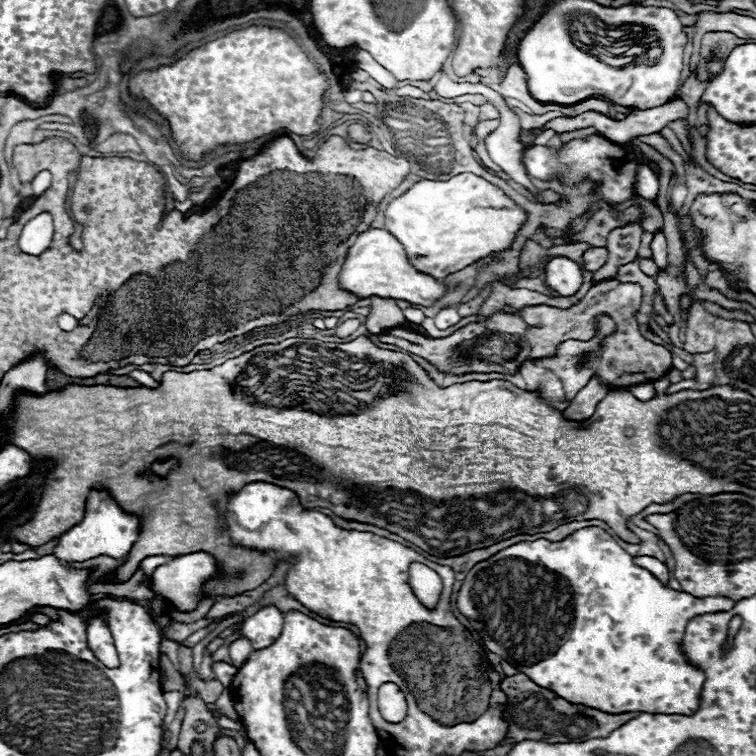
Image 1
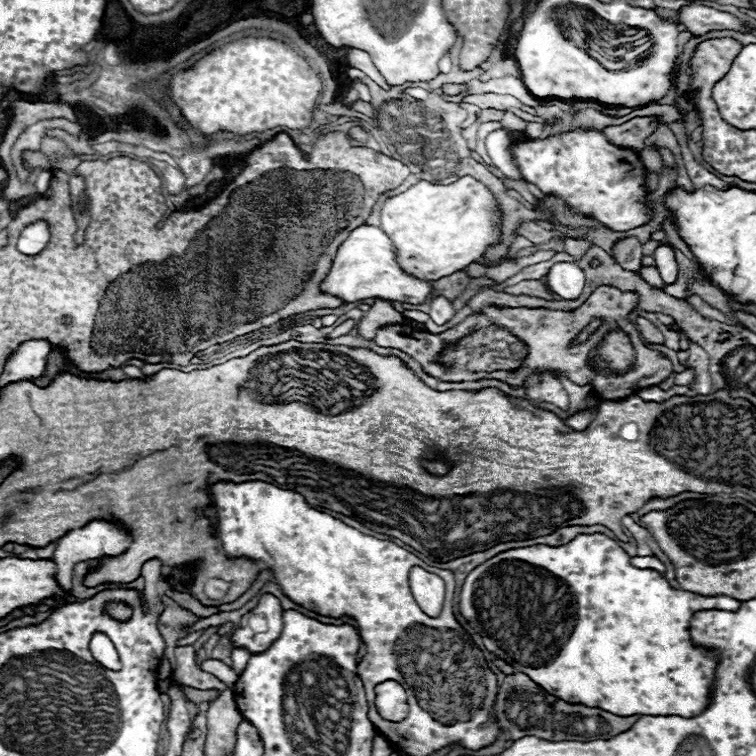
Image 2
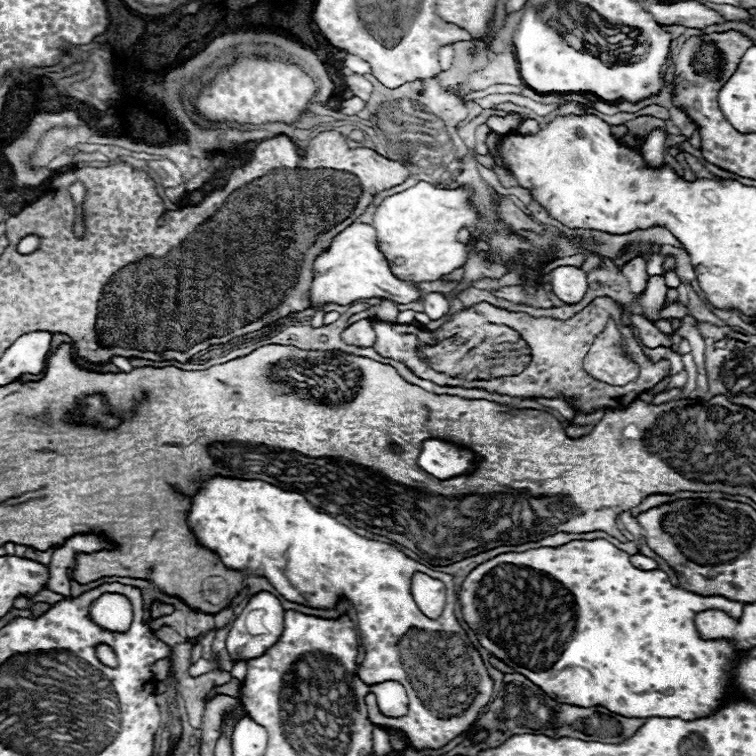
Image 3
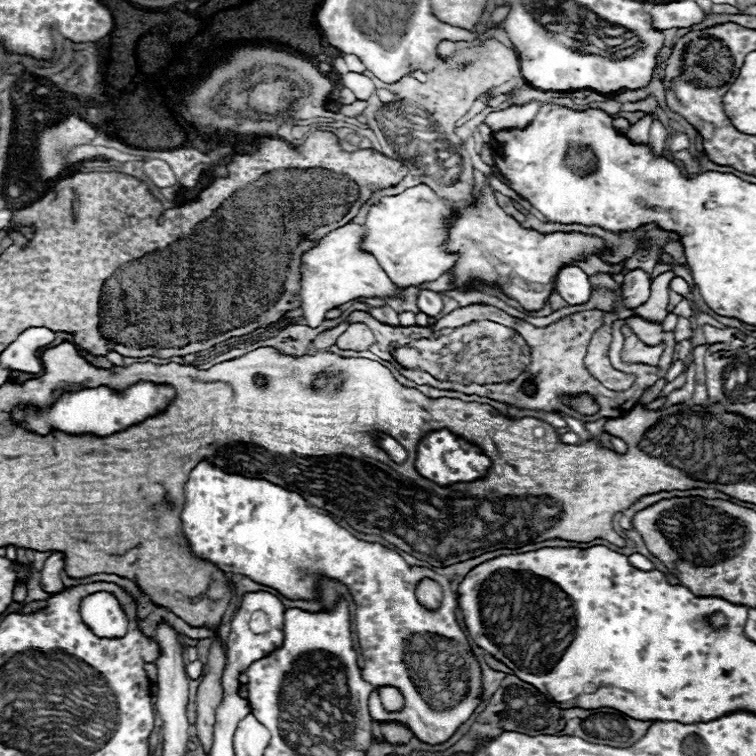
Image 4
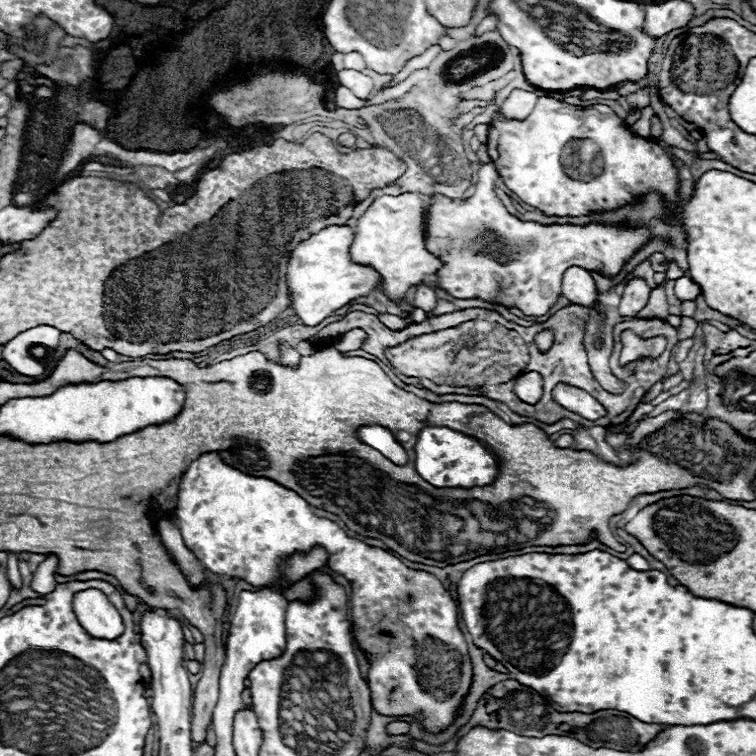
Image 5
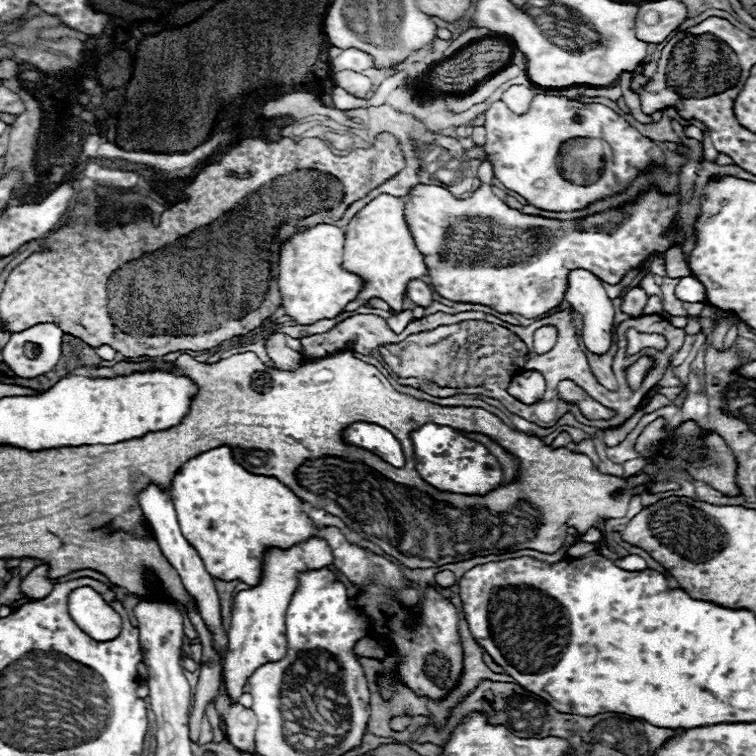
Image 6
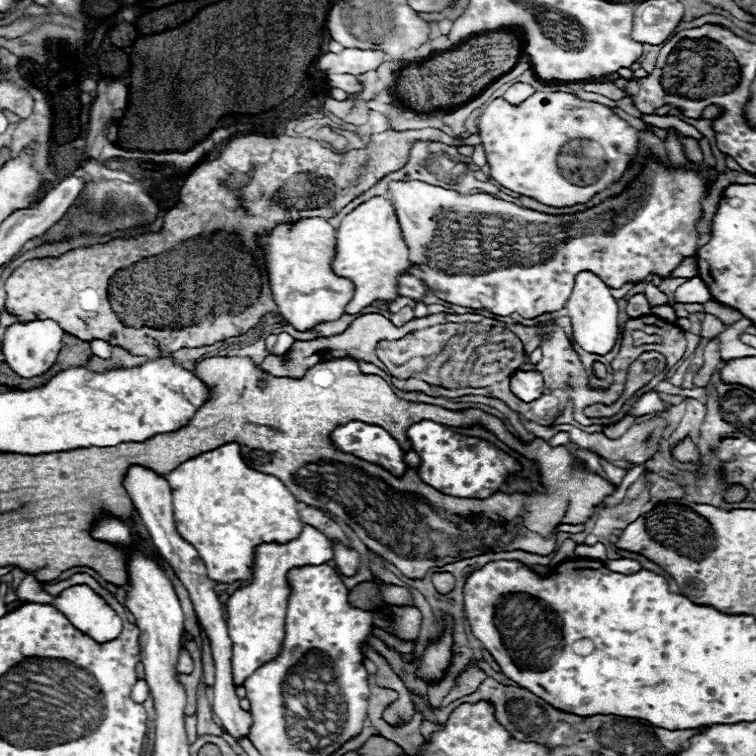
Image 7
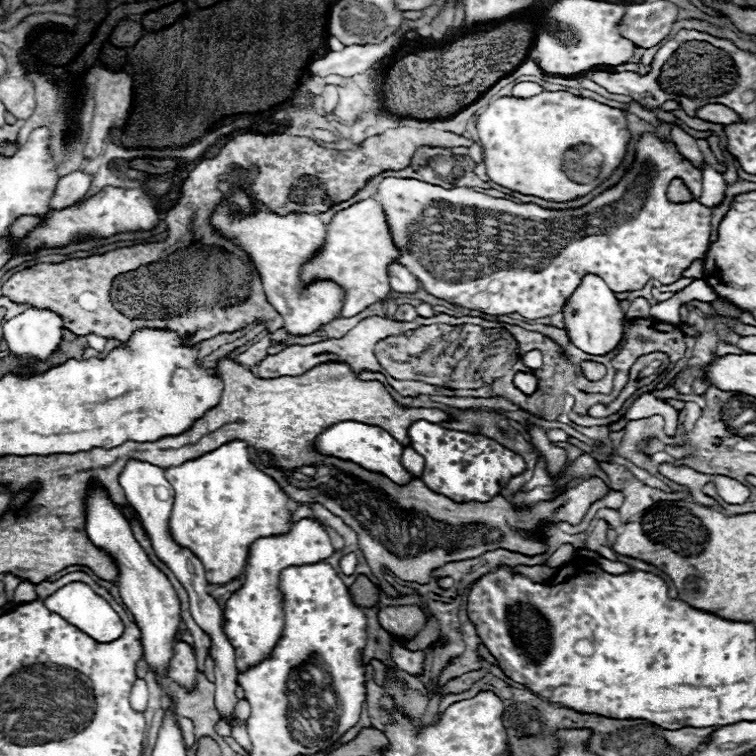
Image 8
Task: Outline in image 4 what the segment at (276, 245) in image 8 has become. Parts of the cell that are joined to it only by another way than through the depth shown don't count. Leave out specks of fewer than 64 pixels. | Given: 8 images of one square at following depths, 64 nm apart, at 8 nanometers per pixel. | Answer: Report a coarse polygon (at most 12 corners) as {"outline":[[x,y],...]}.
{"outline":[[346,224],[302,256],[310,328],[358,298],[396,298],[366,230]]}

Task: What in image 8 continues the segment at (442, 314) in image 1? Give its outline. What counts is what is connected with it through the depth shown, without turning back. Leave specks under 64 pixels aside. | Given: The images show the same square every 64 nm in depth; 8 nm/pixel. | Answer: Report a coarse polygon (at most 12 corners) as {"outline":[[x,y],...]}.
{"outline":[[390,266],[394,292],[412,294],[420,288],[404,266]]}

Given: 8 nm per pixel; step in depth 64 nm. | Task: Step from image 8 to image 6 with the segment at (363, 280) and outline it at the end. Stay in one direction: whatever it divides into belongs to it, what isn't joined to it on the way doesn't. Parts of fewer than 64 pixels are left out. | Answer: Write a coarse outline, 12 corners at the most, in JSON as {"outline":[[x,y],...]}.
{"outline":[[380,194],[346,228],[344,268],[368,298],[402,312],[428,274],[406,198]]}

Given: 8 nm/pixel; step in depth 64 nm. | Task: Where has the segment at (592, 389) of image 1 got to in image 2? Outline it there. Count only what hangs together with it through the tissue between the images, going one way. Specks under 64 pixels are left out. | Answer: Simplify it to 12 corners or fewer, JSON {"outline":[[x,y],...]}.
{"outline":[[588,410],[570,414],[564,420],[574,430],[584,430],[592,422]]}

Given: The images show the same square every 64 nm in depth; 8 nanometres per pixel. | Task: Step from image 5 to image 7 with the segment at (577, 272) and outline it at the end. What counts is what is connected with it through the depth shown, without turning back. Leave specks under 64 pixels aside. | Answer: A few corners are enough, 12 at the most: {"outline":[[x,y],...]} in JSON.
{"outline":[[578,272],[566,310],[574,342],[608,354],[618,304],[592,272]]}

